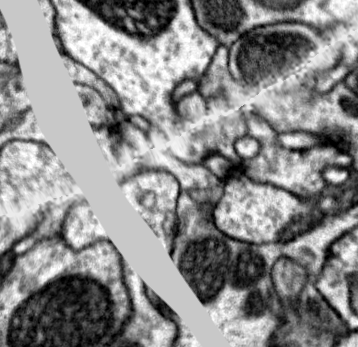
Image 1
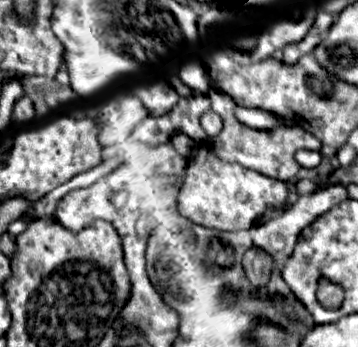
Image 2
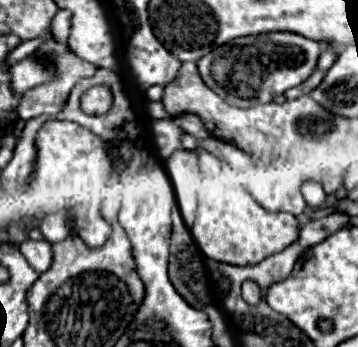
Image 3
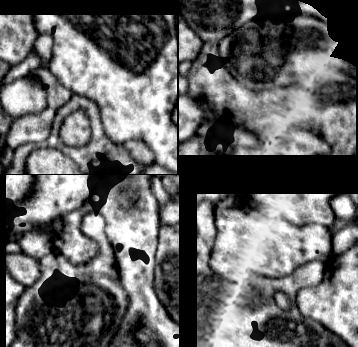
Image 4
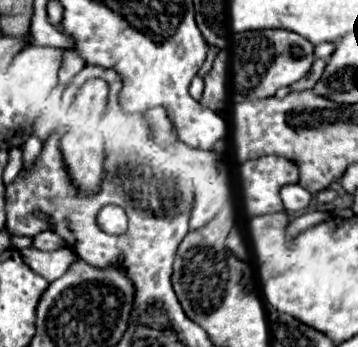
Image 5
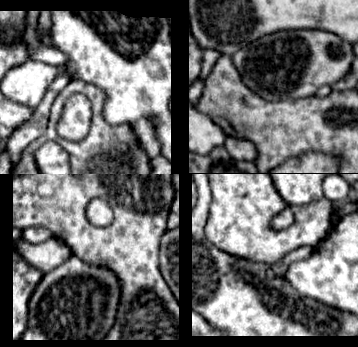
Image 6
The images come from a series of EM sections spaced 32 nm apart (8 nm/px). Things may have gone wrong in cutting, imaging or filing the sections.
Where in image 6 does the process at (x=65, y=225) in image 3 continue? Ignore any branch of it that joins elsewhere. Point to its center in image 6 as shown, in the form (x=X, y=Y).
(x=33, y=235)

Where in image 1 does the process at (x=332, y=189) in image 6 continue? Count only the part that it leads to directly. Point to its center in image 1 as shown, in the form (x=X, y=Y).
(x=333, y=175)

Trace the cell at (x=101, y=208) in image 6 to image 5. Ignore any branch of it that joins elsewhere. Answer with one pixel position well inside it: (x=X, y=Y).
(x=112, y=220)

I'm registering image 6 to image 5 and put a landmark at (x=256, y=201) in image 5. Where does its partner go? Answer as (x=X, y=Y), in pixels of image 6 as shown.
(x=303, y=188)

